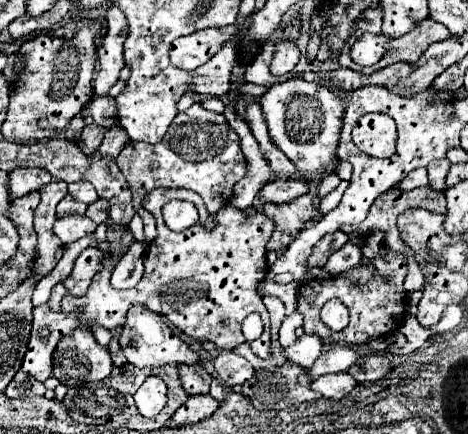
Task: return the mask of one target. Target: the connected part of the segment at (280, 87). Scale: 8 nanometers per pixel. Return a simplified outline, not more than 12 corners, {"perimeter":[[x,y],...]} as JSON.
{"perimeter":[[301,77],[259,99],[299,171],[339,167],[347,99]]}

